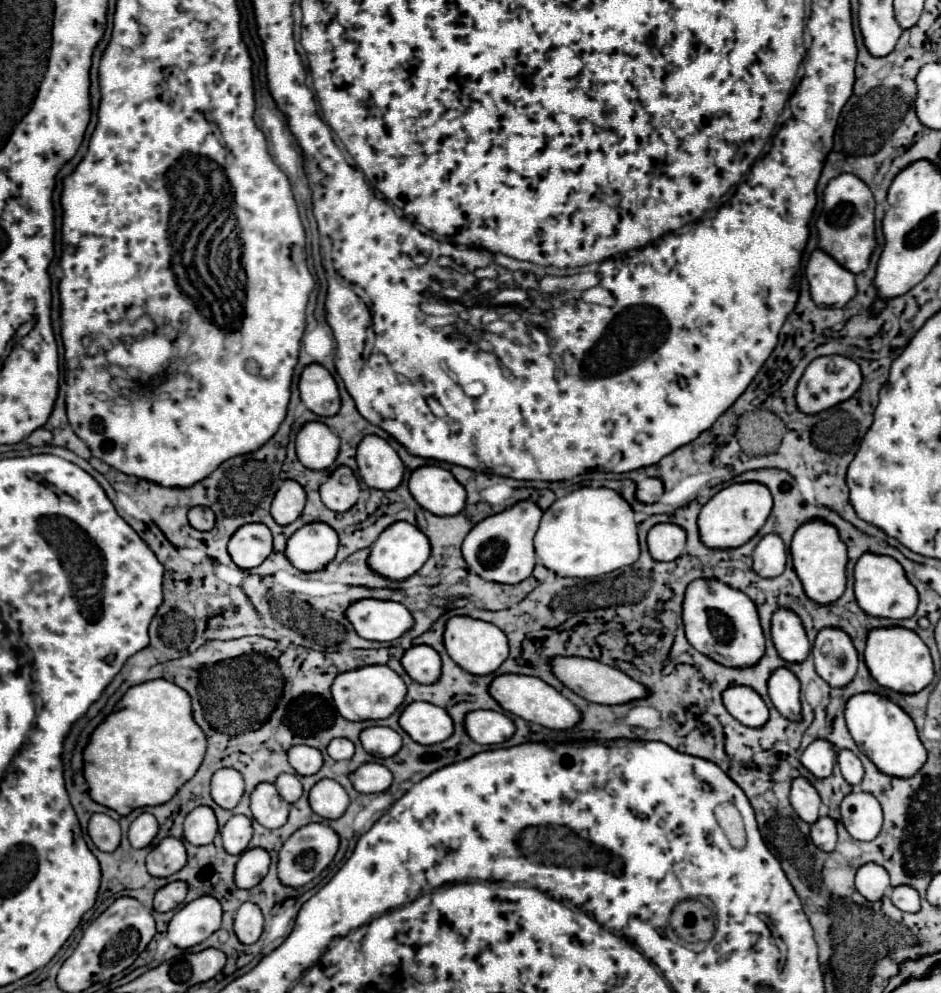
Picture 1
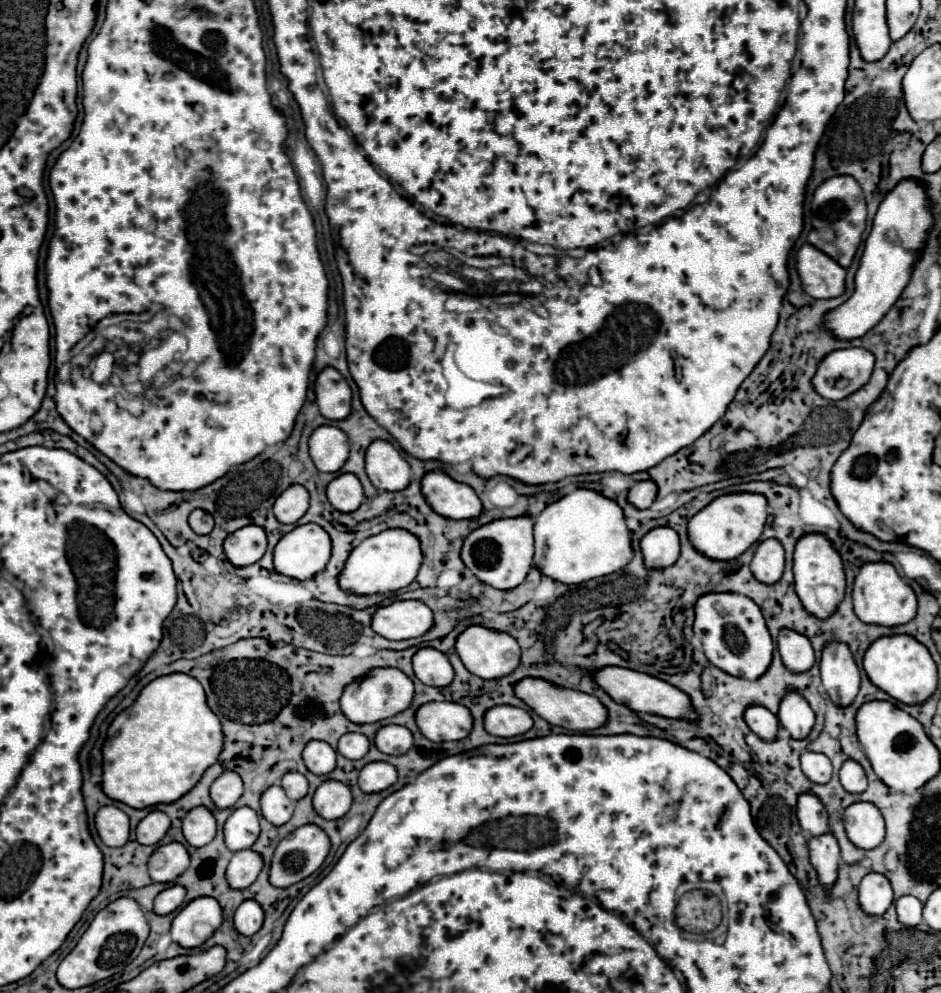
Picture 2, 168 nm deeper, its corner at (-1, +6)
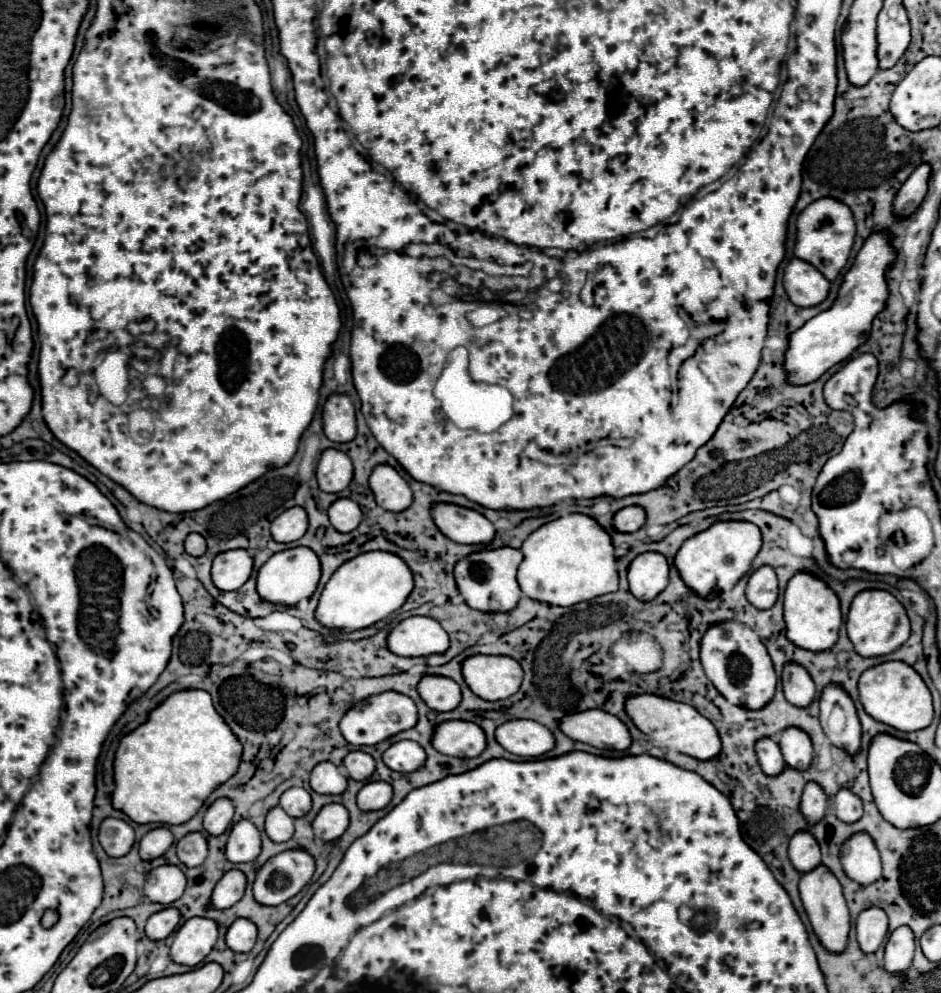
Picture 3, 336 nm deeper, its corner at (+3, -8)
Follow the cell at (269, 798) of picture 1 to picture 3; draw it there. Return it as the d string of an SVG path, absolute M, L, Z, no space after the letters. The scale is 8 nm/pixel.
M274 806L266 814L264 830L272 842L284 842L290 840L294 834L294 818L290 818L280 806Z

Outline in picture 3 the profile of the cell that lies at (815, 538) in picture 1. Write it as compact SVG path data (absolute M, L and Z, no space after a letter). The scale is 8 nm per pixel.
M800 570L794 574L786 586L784 594L784 620L786 620L786 636L800 648L808 648L814 652L822 652L832 648L832 644L838 640L838 630L842 624L840 614L840 602L836 592L816 578L814 574Z

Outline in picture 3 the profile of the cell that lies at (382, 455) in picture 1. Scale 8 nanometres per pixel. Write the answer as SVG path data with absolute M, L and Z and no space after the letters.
M378 464L370 474L370 490L376 504L390 512L402 512L412 504L412 490L408 482L388 464Z

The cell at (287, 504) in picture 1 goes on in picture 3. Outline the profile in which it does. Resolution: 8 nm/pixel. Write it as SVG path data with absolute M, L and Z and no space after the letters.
M294 506L272 520L270 532L276 542L294 542L304 536L306 528L308 528L306 510L302 506Z

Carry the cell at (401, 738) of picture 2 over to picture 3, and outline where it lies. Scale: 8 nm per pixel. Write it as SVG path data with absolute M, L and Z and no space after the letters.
M400 740L382 754L382 760L394 772L414 772L416 768L420 768L426 756L420 744L412 740Z

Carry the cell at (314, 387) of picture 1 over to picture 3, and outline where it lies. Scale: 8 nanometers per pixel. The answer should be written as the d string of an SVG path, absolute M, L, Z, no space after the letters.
M332 394L322 410L324 434L332 442L348 442L356 436L356 410L346 394Z

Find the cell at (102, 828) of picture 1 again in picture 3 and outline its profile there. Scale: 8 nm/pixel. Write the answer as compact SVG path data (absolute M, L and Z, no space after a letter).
M106 818L98 830L98 842L112 858L126 856L134 844L134 830L130 824L118 818Z

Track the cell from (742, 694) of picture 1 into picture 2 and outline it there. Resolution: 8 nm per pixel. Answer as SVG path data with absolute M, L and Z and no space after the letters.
M762 706L748 708L746 714L744 714L744 720L750 726L750 730L756 736L760 736L762 740L766 740L766 742L772 742L772 740L776 740L780 736L780 722L778 722L778 718L770 710L766 710Z

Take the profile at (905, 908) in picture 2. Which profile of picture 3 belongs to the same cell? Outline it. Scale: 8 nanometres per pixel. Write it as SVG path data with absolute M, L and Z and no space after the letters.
M898 926L886 942L884 968L890 972L906 972L912 964L914 944L916 944L916 940L914 940L912 928Z

